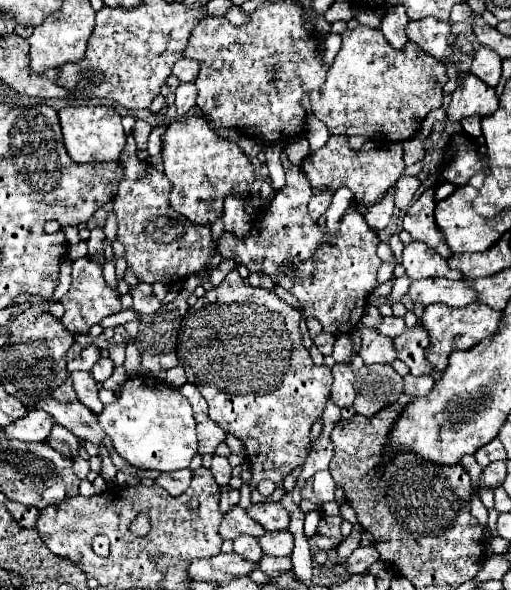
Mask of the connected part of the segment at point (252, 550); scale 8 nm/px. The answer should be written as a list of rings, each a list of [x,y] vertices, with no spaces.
[[[238,536],[238,540],[234,540],[234,552],[252,562],[258,562],[262,558],[262,548],[254,536]]]

